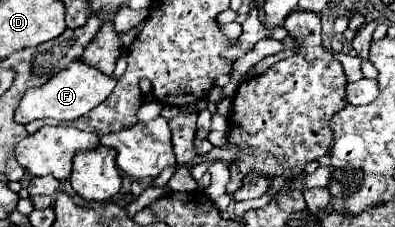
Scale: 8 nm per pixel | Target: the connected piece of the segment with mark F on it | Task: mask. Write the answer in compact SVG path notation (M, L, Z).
M76 59L76 61L68 63L66 69L56 73L44 87L24 93L24 97L16 109L16 121L24 123L24 125L34 119L46 119L46 117L58 119L58 121L74 121L78 117L86 115L88 111L92 111L94 107L98 107L102 101L106 101L108 95L112 93L114 85L116 85L114 75L104 75L96 67L84 63L82 59Z

